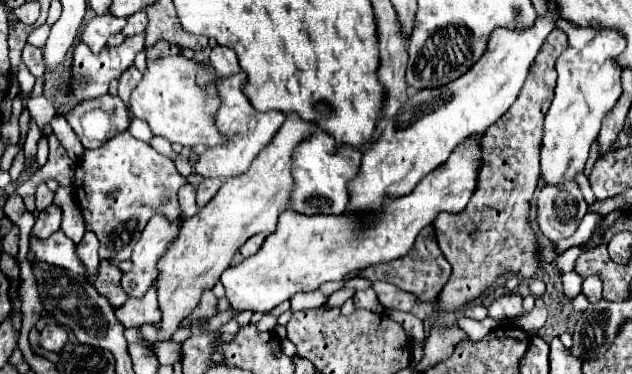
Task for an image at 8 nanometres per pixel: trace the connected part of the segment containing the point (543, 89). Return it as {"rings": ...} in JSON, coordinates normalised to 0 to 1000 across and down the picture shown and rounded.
{"rings":[[[877,78],[858,131],[851,136],[829,233],[816,275],[801,297],[782,340],[756,366],[759,377],[759,447],[753,511],[731,570],[696,570],[687,586],[690,644],[709,703],[715,709],[712,751],[693,794],[693,832],[715,837],[753,805],[772,767],[794,735],[816,735],[823,746],[845,746],[858,725],[851,634],[839,607],[839,532],[851,500],[854,457],[854,382],[861,307],[877,259],[880,227],[880,158],[899,126],[896,88]]]}

